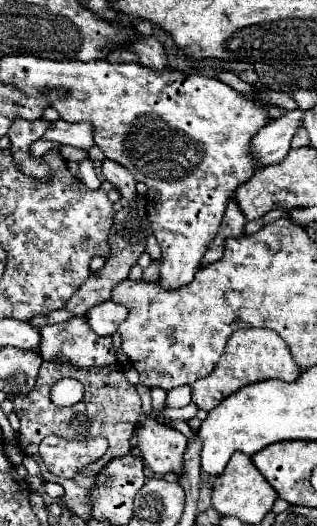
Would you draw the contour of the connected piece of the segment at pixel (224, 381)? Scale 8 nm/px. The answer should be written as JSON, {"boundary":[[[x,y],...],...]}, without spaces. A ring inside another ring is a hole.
{"boundary":[[[241,329],[229,337],[225,353],[221,355],[213,373],[209,373],[207,377],[197,379],[197,383],[193,383],[193,387],[191,387],[193,403],[197,405],[197,409],[203,409],[209,413],[225,397],[229,397],[231,393],[235,393],[237,389],[241,389],[245,385],[267,381],[267,379],[281,379],[281,381],[289,383],[299,373],[301,371],[299,371],[297,363],[293,361],[289,347],[275,331],[271,331],[271,329]]]}

